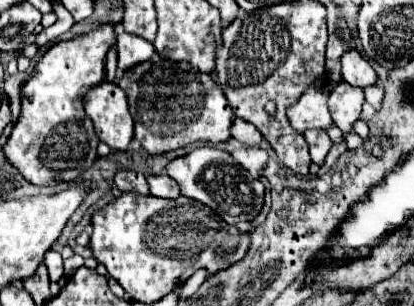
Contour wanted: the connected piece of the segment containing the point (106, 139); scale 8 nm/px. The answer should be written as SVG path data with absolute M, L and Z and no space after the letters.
M102 82L94 86L84 100L86 114L92 118L98 138L112 150L128 150L134 138L134 124L126 94L118 84Z

